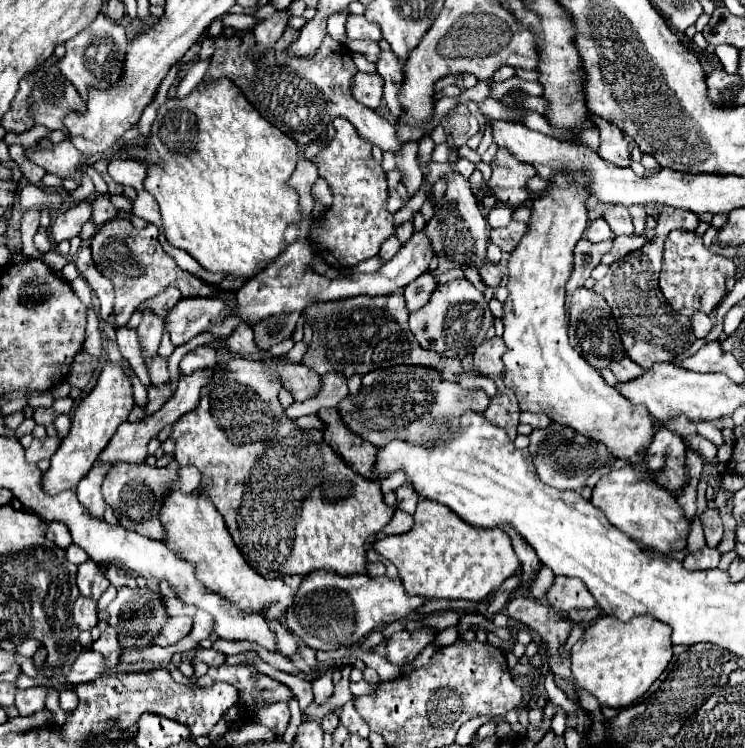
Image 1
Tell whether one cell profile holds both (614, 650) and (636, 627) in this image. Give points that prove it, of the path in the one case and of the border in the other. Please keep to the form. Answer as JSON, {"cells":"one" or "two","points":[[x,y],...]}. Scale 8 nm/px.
{"cells":"one","points":[[617,648]]}

